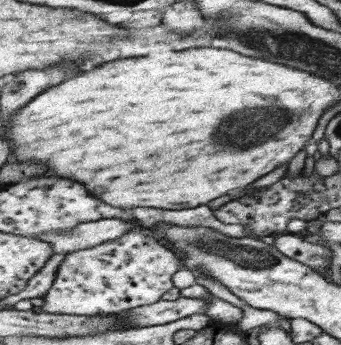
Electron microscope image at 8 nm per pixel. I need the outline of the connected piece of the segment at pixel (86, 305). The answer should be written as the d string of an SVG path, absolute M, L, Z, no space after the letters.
M135 228L123 238L104 242L87 250L78 250L72 254L67 254L64 263L60 265L52 289L43 299L44 302L41 308L50 314L94 316L111 315L139 306L154 304L162 300L162 296L168 290L174 289L172 278L178 270L183 268L183 262L177 254L162 246L153 232L148 229Z

